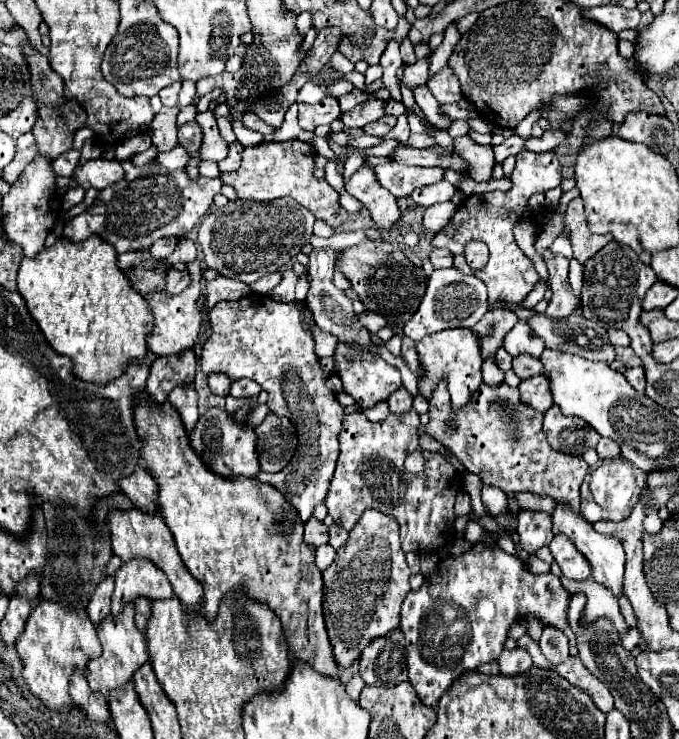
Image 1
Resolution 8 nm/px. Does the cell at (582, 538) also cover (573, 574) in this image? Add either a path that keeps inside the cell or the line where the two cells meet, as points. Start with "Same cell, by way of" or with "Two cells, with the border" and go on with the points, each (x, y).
Two cells, with the border (554, 536), (565, 536), (573, 542), (578, 552), (581, 552), (582, 556), (589, 560), (593, 570), (592, 578)

